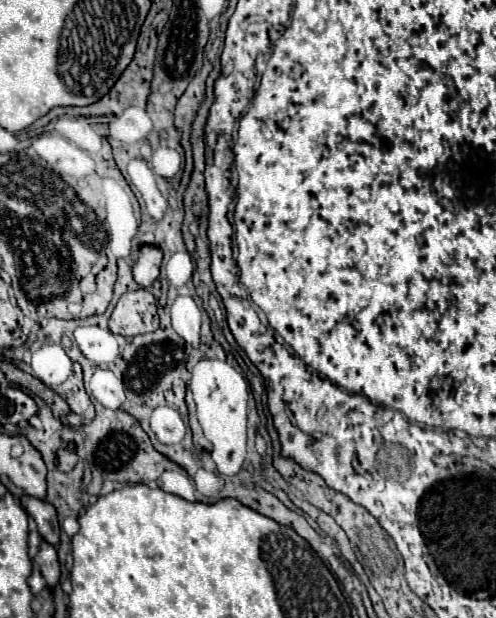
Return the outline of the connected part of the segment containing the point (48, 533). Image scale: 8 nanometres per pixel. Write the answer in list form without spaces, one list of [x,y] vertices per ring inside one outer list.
[[[23,494],[21,496],[21,506],[27,510],[27,514],[33,516],[33,520],[37,522],[39,534],[43,540],[47,540],[49,544],[57,546],[59,544],[59,520],[57,520],[57,510],[53,504],[49,504],[47,500],[39,500],[35,496]]]

